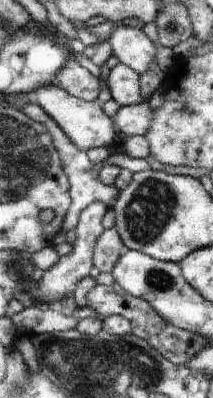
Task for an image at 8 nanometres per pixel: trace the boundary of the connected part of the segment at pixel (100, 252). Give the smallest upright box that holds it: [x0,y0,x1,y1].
[93,228,127,272]

